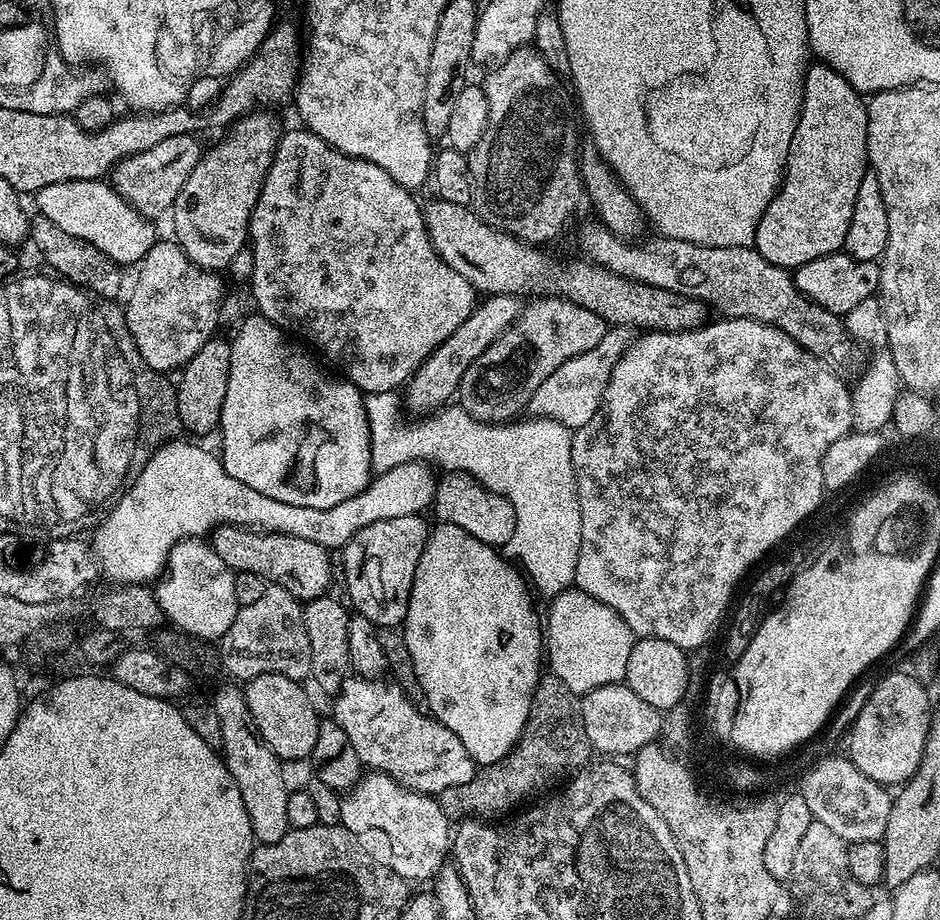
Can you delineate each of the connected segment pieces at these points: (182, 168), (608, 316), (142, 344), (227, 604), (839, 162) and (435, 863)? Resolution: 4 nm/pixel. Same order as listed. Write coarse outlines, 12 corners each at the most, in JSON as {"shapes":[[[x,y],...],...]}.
{"shapes":[[[178,134],[110,172],[142,215],[169,211],[198,166],[195,135]],[[423,209],[442,262],[477,293],[563,296],[609,326],[693,332],[698,298],[627,280],[490,227]],[[157,239],[122,311],[175,373],[213,339],[224,284]],[[180,540],[154,595],[180,631],[214,642],[239,612],[235,572]],[[823,62],[758,254],[795,270],[844,247],[868,163],[865,97]],[[369,771],[340,823],[405,882],[445,867],[439,799]]]}

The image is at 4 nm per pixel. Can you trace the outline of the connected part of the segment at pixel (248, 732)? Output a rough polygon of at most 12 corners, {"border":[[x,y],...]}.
{"border":[[243,687],[210,697],[218,748],[257,845],[290,831],[281,760],[256,733]]}

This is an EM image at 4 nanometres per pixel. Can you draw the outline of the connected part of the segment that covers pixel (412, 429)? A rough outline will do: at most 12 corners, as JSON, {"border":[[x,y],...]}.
{"border":[[365,397],[373,469],[485,472],[517,526],[502,548],[545,598],[573,587],[573,431],[458,404],[409,424]]}

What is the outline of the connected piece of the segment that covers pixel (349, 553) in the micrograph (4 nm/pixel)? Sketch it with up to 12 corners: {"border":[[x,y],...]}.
{"border":[[386,518],[342,549],[347,599],[377,629],[406,618],[429,525]]}

